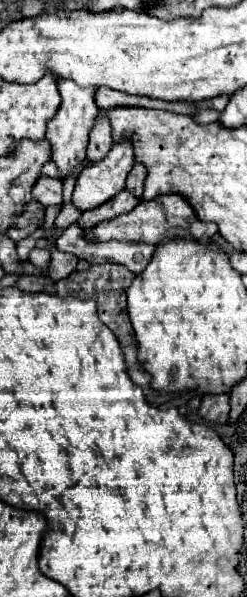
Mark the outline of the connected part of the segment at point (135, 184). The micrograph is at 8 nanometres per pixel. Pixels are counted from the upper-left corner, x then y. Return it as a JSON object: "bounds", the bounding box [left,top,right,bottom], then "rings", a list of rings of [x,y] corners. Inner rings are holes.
{"bounds":[126,164,146,200],"rings":[[[134,164],[132,172],[128,174],[128,180],[126,180],[126,188],[128,188],[138,200],[142,200],[142,192],[144,192],[144,178],[146,178],[144,172],[146,172],[146,170],[144,170],[142,164]]]}

